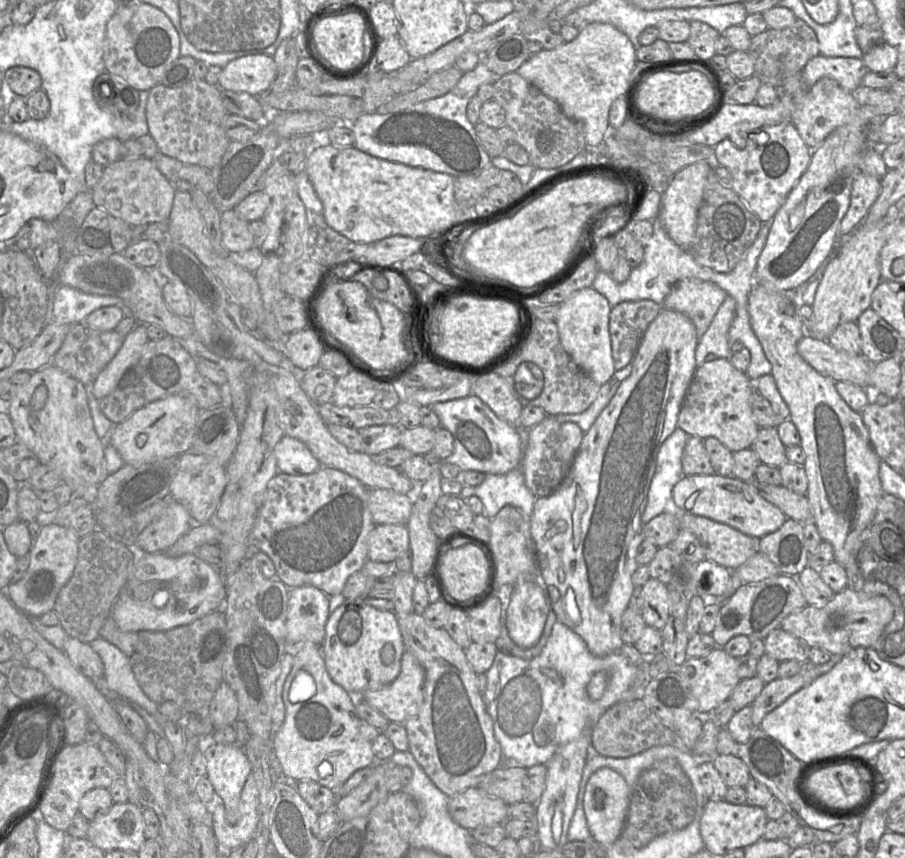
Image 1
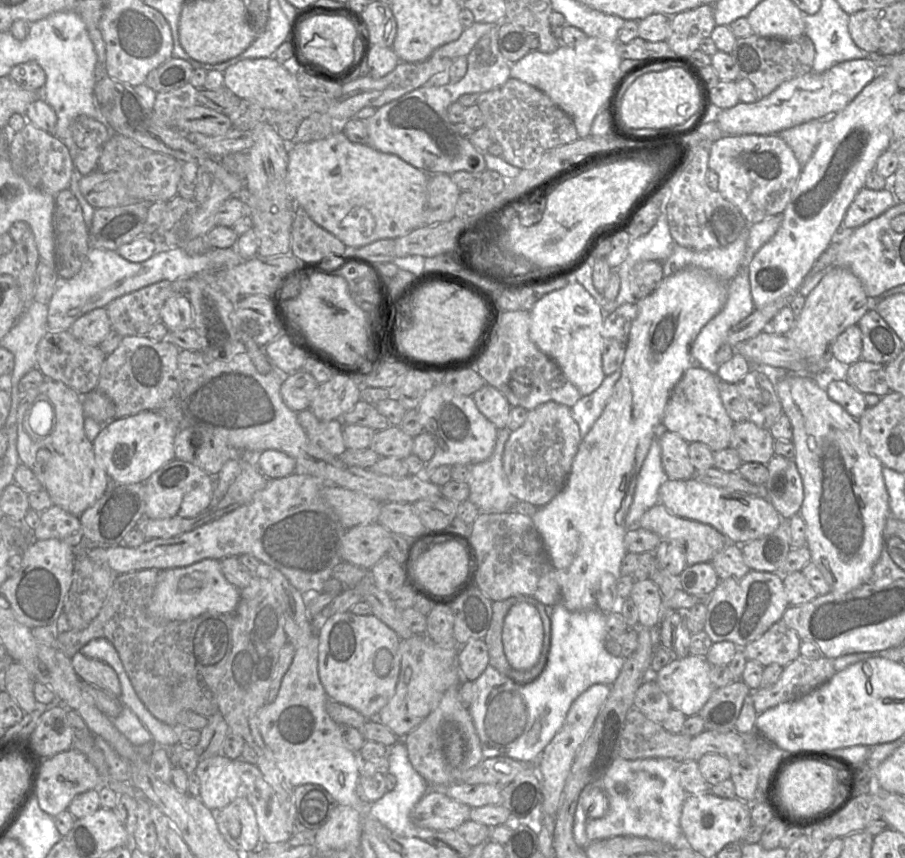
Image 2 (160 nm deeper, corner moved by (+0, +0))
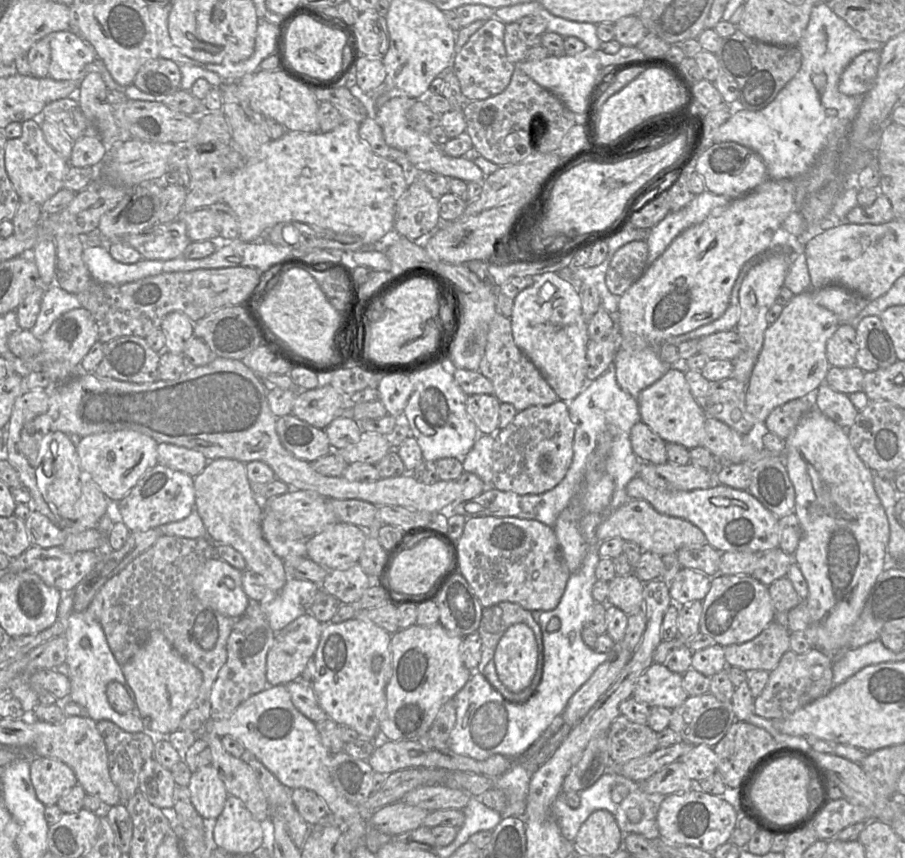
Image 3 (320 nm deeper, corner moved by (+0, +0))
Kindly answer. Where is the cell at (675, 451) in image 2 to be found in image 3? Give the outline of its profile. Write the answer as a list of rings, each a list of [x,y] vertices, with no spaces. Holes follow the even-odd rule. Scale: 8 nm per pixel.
[[[642,421],[632,426],[630,442],[634,453],[641,461],[648,461],[653,464],[668,462],[667,442]]]

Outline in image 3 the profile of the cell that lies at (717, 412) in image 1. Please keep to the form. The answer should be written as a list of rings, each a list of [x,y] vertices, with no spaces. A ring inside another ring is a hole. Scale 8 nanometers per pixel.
[[[670,368],[659,380],[643,389],[637,397],[641,421],[666,442],[677,443],[687,449],[703,446],[706,415],[692,396],[685,373]]]

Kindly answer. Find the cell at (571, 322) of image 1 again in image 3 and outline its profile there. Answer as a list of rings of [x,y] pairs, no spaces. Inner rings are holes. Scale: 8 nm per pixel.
[[[546,272],[541,275],[532,275],[532,277],[537,277],[534,284],[521,291],[514,300],[510,317],[514,342],[538,368],[556,392],[559,400],[570,402],[588,384],[586,377],[586,349],[590,341],[587,331],[588,321],[582,312],[579,292],[573,285],[563,280],[556,272]]]

